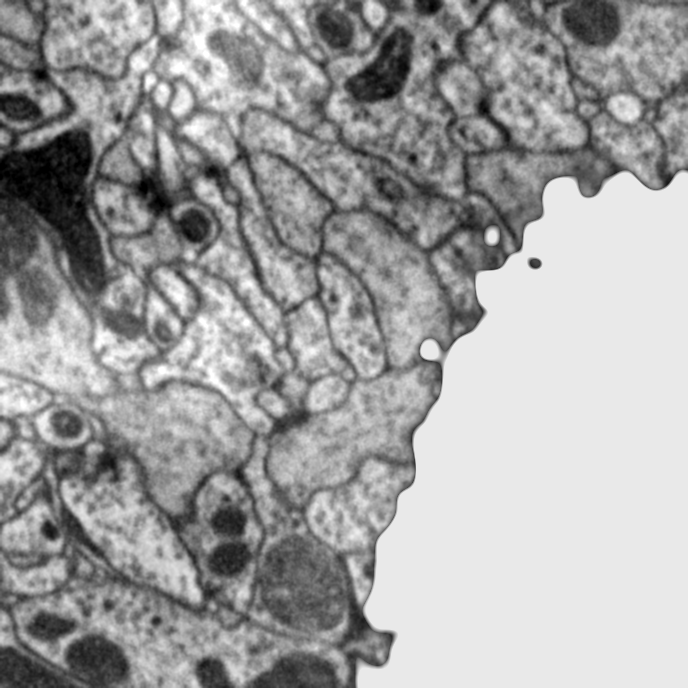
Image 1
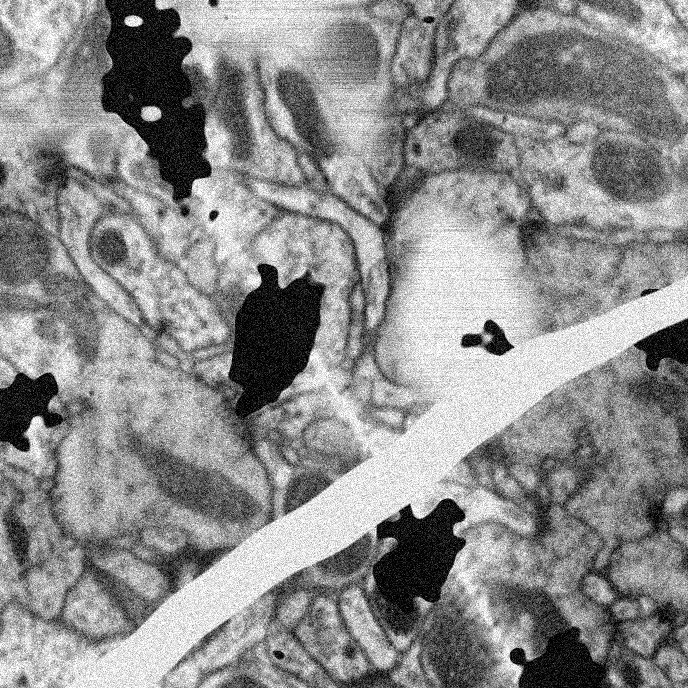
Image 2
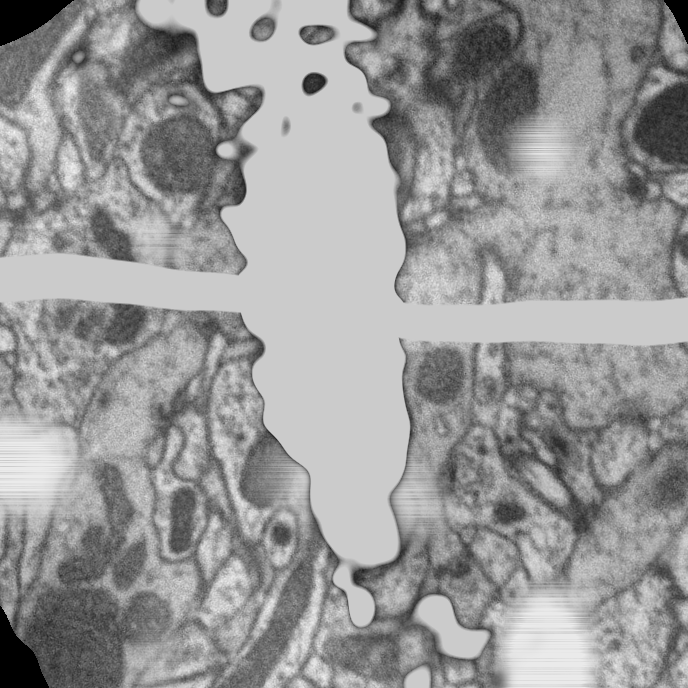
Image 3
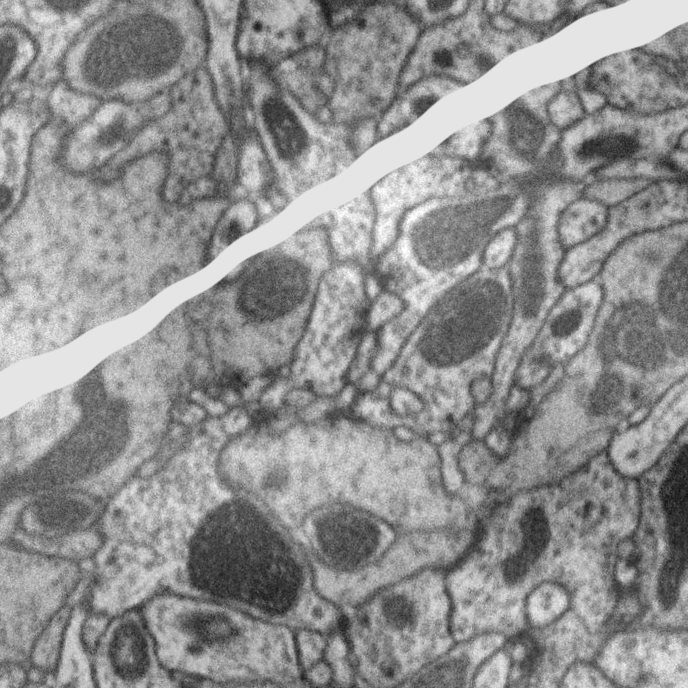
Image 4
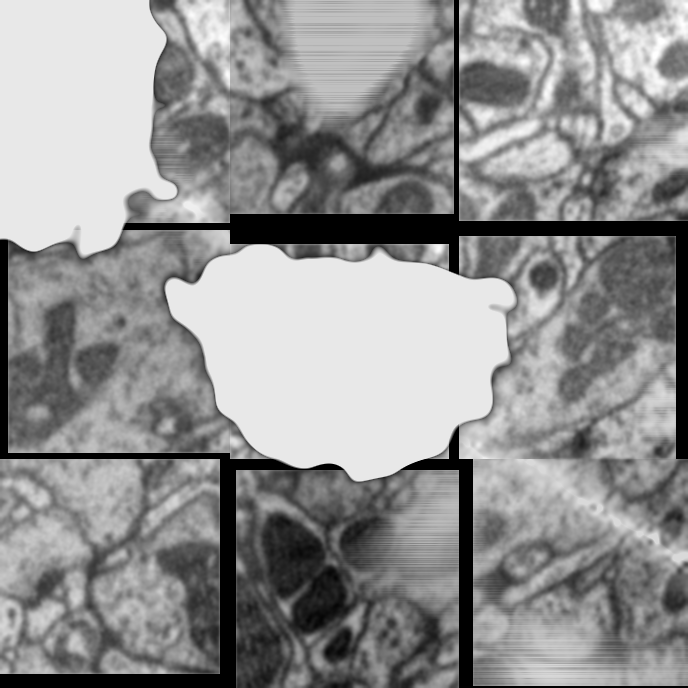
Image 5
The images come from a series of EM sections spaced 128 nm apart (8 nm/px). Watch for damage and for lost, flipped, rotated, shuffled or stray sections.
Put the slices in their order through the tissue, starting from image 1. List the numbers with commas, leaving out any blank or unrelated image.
1, 3, 4, 5, 2

